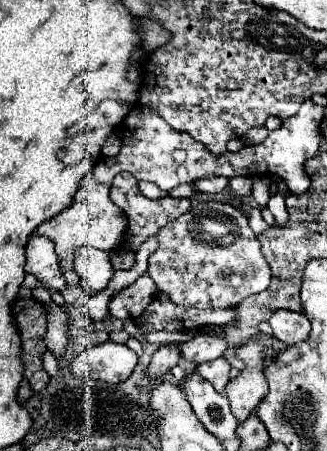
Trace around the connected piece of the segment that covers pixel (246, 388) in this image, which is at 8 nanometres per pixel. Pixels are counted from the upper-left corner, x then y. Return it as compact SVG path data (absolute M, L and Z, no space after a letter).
M249 341L235 347L235 353L245 361L245 369L227 383L225 395L231 401L233 415L239 423L243 423L267 393L267 379L263 375L265 347L257 341Z

